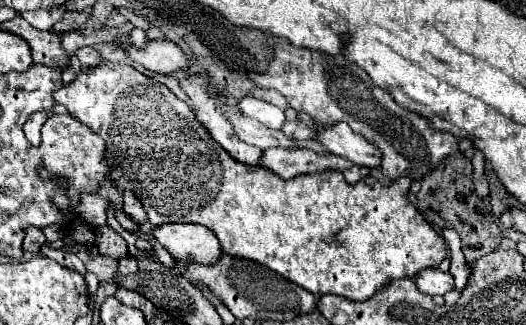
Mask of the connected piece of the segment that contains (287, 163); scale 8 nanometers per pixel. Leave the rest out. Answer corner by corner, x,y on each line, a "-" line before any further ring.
295,146
293,150
283,150
279,148
269,148
265,150
259,166
269,168
277,176
291,180
303,174
317,174
317,172
327,172
327,170
339,170
349,184
365,178
369,174
369,168
357,166
345,158
339,158
335,154
317,154
315,150
309,148
299,148

